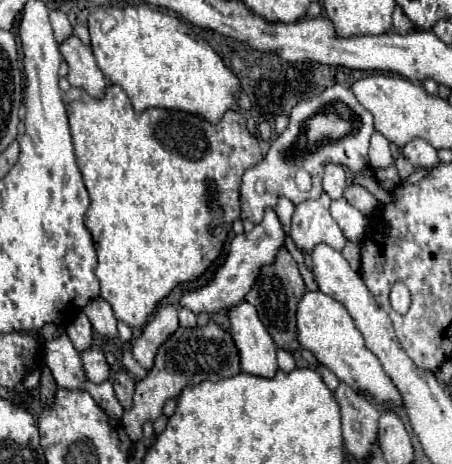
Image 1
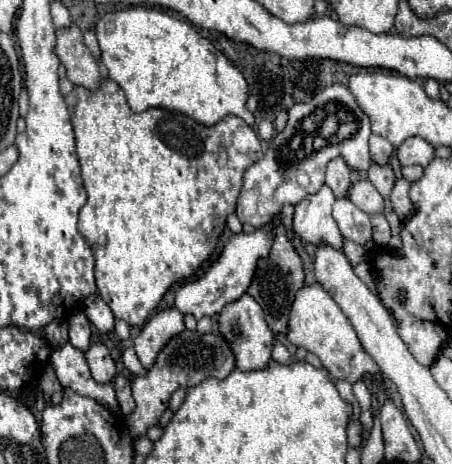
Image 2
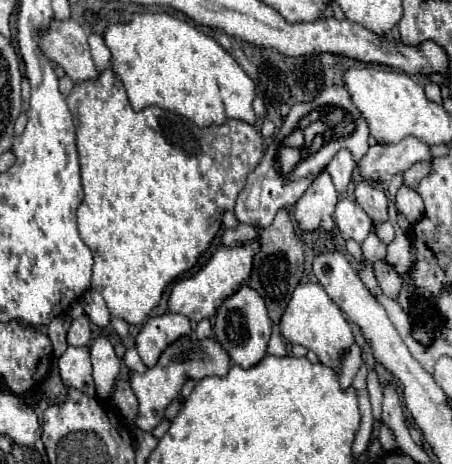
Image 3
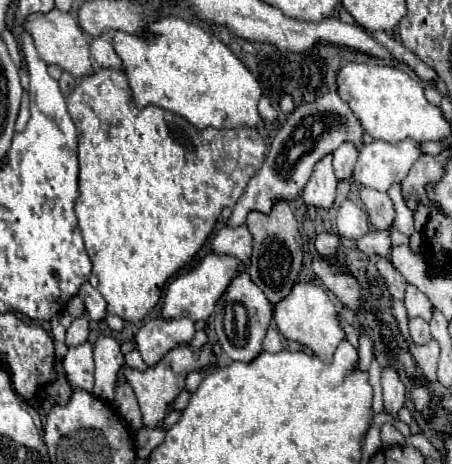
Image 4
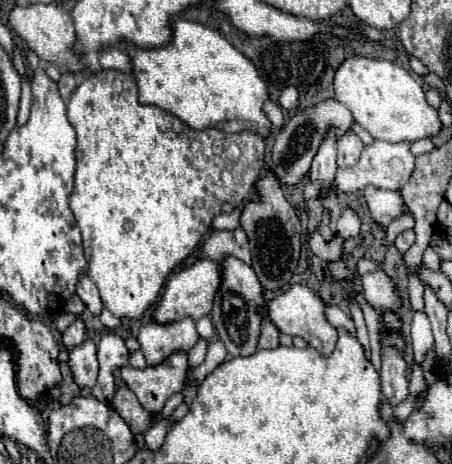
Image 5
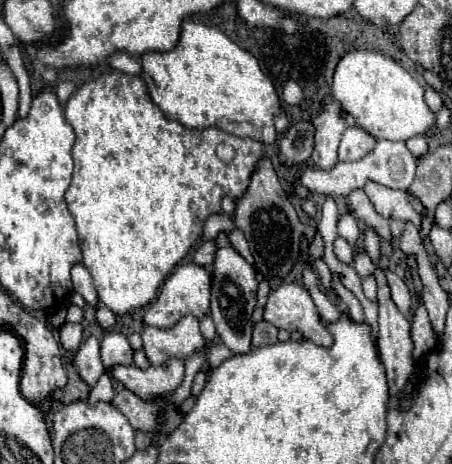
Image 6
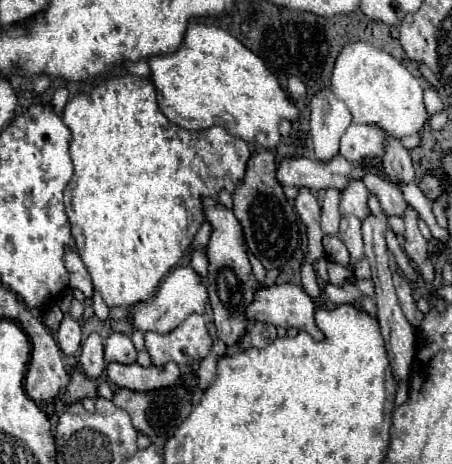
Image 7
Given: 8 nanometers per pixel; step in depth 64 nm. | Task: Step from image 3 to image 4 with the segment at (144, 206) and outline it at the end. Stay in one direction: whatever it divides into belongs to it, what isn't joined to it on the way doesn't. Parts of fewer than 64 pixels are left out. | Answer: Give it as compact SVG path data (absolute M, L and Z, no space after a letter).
M106 68L86 76L66 100L70 116L80 118L80 198L74 210L92 260L90 284L104 296L110 314L136 324L158 304L168 278L184 268L204 246L220 220L222 208L234 208L246 182L262 166L266 144L256 128L198 130L188 120L158 106L138 110L122 70Z

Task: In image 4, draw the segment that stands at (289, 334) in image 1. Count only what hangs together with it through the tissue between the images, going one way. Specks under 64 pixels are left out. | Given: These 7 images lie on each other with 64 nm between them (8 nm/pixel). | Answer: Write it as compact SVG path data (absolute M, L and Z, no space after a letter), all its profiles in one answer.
M278 202L268 216L260 212L250 212L246 226L254 236L252 262L248 274L252 276L252 282L266 294L268 302L276 306L280 300L284 300L284 296L288 296L302 270L304 252L302 252L302 238L298 232L296 218L286 202Z

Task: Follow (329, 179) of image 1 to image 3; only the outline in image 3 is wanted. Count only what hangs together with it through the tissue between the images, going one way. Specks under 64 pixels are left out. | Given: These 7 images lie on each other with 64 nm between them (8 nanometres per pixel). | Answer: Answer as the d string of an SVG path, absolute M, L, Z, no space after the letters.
M340 150L332 160L330 164L326 166L326 172L332 176L332 182L334 182L334 188L338 192L346 192L348 184L350 184L350 176L352 176L352 170L354 170L354 160L350 156L348 150Z

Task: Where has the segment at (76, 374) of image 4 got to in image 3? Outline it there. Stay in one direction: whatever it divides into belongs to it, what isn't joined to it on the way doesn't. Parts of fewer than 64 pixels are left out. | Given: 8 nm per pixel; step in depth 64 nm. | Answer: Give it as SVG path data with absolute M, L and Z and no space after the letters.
M68 346L58 358L60 378L68 388L76 388L88 396L96 396L96 384L92 380L92 366L88 348Z

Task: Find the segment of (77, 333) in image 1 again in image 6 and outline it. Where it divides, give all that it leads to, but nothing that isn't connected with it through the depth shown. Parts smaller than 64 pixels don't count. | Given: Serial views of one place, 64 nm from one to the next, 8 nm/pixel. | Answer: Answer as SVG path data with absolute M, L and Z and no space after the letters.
M62 324L60 328L60 342L66 352L76 352L82 342L82 326L80 324Z

